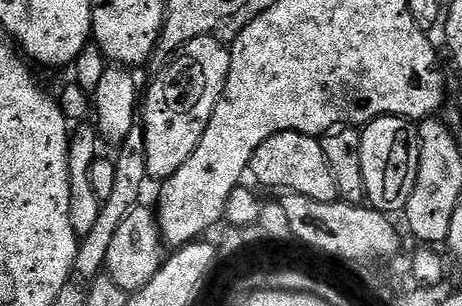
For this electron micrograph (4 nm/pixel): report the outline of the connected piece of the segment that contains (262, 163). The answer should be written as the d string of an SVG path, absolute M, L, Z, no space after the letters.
M288 130L271 136L271 140L259 144L255 152L251 178L252 174L258 187L270 186L273 190L281 190L280 192L311 196L311 200L316 202L338 201L335 180L331 177L331 168L327 168L327 156L323 156L321 143L312 134Z

